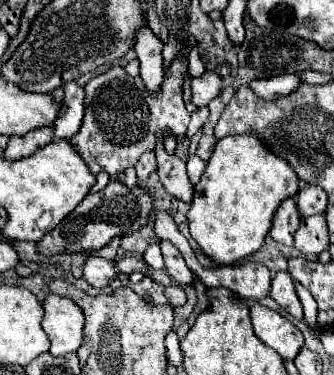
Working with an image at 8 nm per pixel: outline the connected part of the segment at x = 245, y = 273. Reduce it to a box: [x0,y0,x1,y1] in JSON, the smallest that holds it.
[184,253,270,301]

